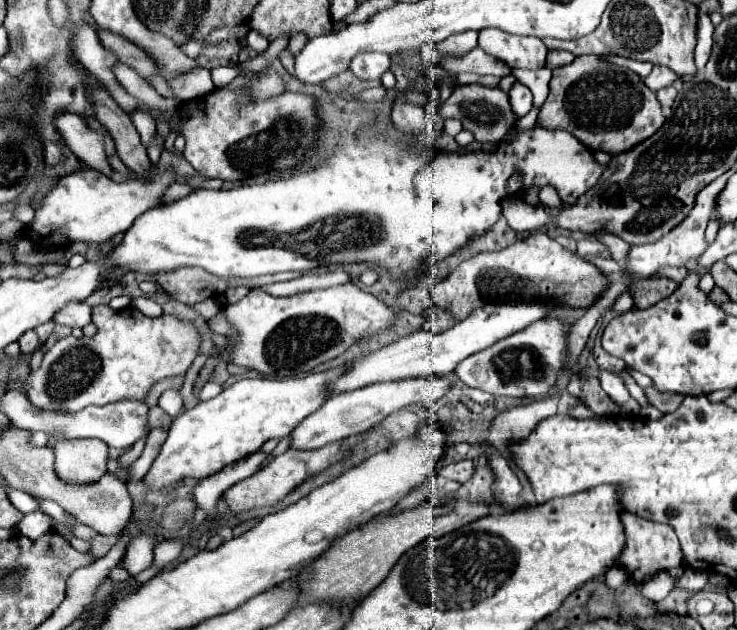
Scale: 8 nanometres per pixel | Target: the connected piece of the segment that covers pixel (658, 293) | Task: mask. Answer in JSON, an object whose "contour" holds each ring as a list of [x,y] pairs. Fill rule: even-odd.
{"contour":[[[642,278],[642,280],[634,280],[630,292],[634,296],[634,306],[648,308],[654,302],[670,296],[677,288],[678,284],[669,278],[658,278],[658,280]]]}

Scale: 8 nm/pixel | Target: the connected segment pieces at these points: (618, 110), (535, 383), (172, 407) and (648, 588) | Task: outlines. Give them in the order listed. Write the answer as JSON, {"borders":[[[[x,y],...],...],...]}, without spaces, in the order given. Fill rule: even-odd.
{"borders":[[[[578,56],[572,64],[552,70],[550,94],[538,116],[544,128],[562,128],[574,134],[588,148],[620,154],[652,136],[664,124],[662,106],[644,80],[624,68],[602,60],[600,56]]],[[[538,320],[530,324],[530,328],[524,328],[524,332],[514,332],[498,340],[498,344],[492,344],[492,348],[484,348],[482,352],[468,356],[458,364],[458,368],[454,368],[454,376],[464,384],[478,386],[490,394],[514,398],[544,396],[556,384],[558,368],[564,364],[566,328],[568,326],[558,320]]],[[[180,388],[164,390],[162,396],[158,398],[158,406],[160,406],[170,418],[176,418],[176,416],[182,412],[182,406],[180,406]]],[[[660,572],[652,580],[642,584],[642,594],[652,602],[660,602],[670,594],[670,590],[674,590],[674,584],[676,580],[670,578],[668,572]]]]}

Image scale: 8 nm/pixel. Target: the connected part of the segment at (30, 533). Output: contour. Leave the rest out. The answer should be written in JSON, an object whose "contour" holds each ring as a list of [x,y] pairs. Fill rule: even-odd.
{"contour":[[[40,511],[30,512],[22,518],[22,522],[16,526],[16,530],[18,530],[18,534],[22,534],[26,538],[36,540],[38,536],[42,536],[44,532],[50,530],[50,520],[46,514],[42,514]]]}

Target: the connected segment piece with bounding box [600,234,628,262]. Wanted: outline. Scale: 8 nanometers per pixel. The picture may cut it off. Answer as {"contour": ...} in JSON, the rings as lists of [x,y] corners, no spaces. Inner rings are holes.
{"contour":[[[600,234],[600,240],[610,248],[612,258],[614,258],[616,262],[624,262],[626,252],[628,252],[628,244],[622,242],[622,238],[618,238],[618,236],[614,236],[614,234]]]}

